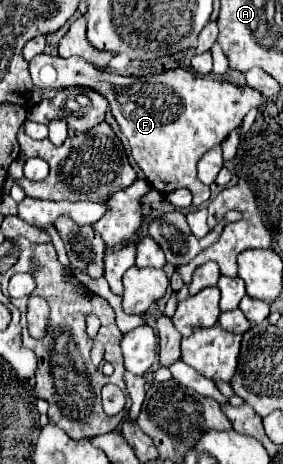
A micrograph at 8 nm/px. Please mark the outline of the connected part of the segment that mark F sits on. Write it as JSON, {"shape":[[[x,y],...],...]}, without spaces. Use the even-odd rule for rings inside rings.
{"shape":[[[42,52],[30,62],[30,74],[34,86],[44,90],[64,90],[70,86],[98,90],[98,94],[108,100],[112,116],[128,138],[132,156],[144,170],[150,186],[162,194],[188,188],[194,196],[194,206],[202,206],[210,200],[210,188],[196,178],[198,160],[214,146],[220,146],[242,118],[262,104],[258,90],[238,88],[226,80],[192,74],[182,68],[134,78],[106,72],[78,56],[62,58]]]}

